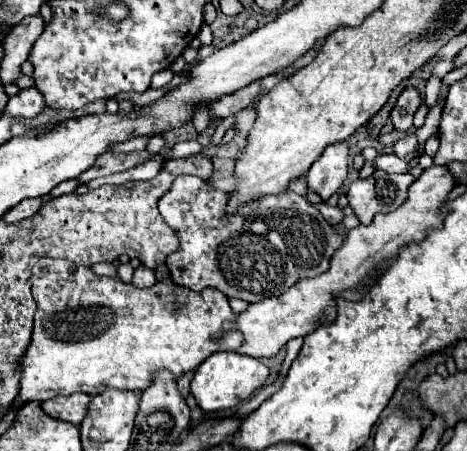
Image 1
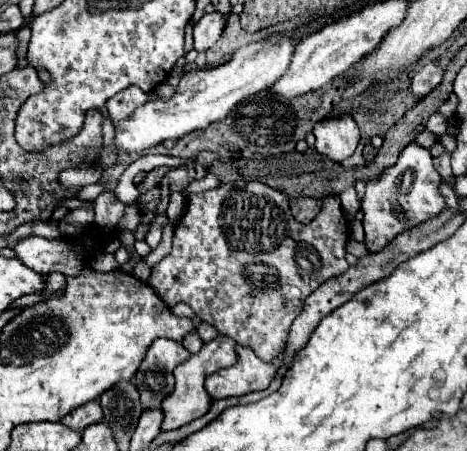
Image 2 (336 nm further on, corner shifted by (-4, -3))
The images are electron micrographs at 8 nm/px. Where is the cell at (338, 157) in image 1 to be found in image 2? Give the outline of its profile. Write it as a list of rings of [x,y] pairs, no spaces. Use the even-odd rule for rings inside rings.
[[[350,113],[322,119],[312,133],[316,137],[316,151],[336,163],[350,157],[360,141],[360,129]]]

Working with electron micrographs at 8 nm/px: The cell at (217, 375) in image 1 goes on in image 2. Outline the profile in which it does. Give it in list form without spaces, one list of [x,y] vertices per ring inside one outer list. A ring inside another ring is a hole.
[[[238,345],[238,363],[210,375],[206,379],[206,391],[212,399],[242,397],[252,391],[262,391],[276,377],[284,352],[285,348],[278,357],[274,357],[274,361],[266,363],[258,359],[258,355],[254,355],[254,351],[248,347]]]

